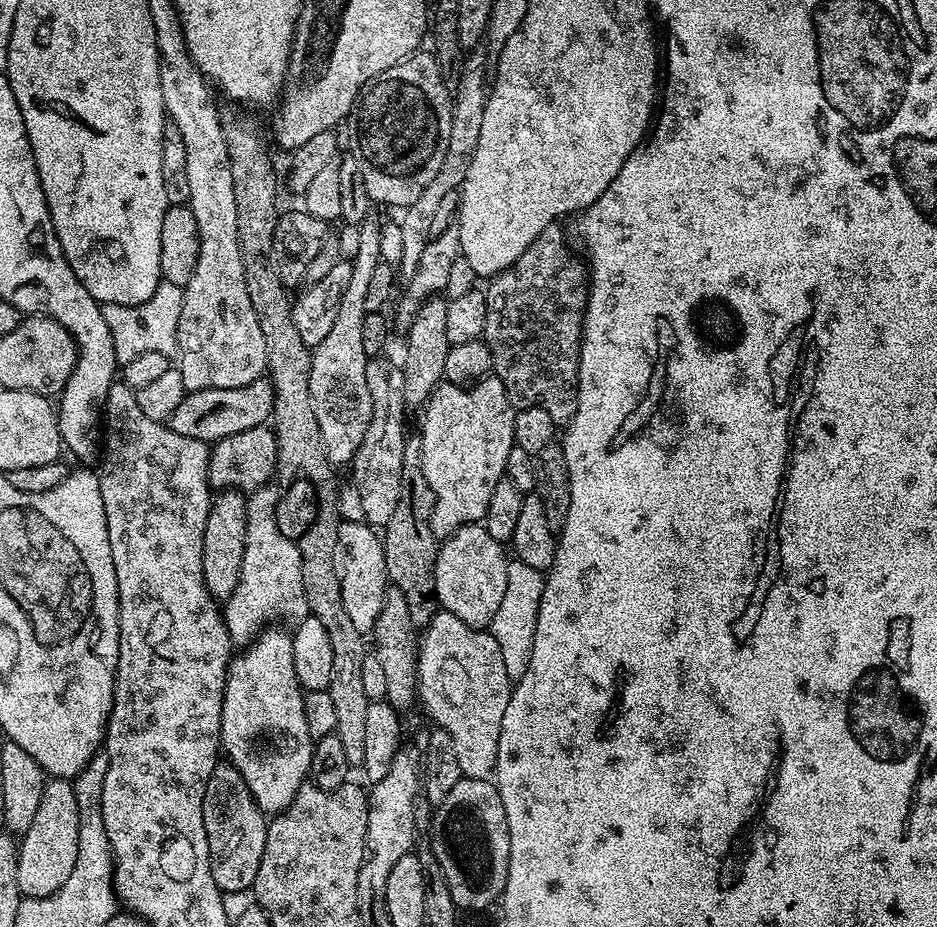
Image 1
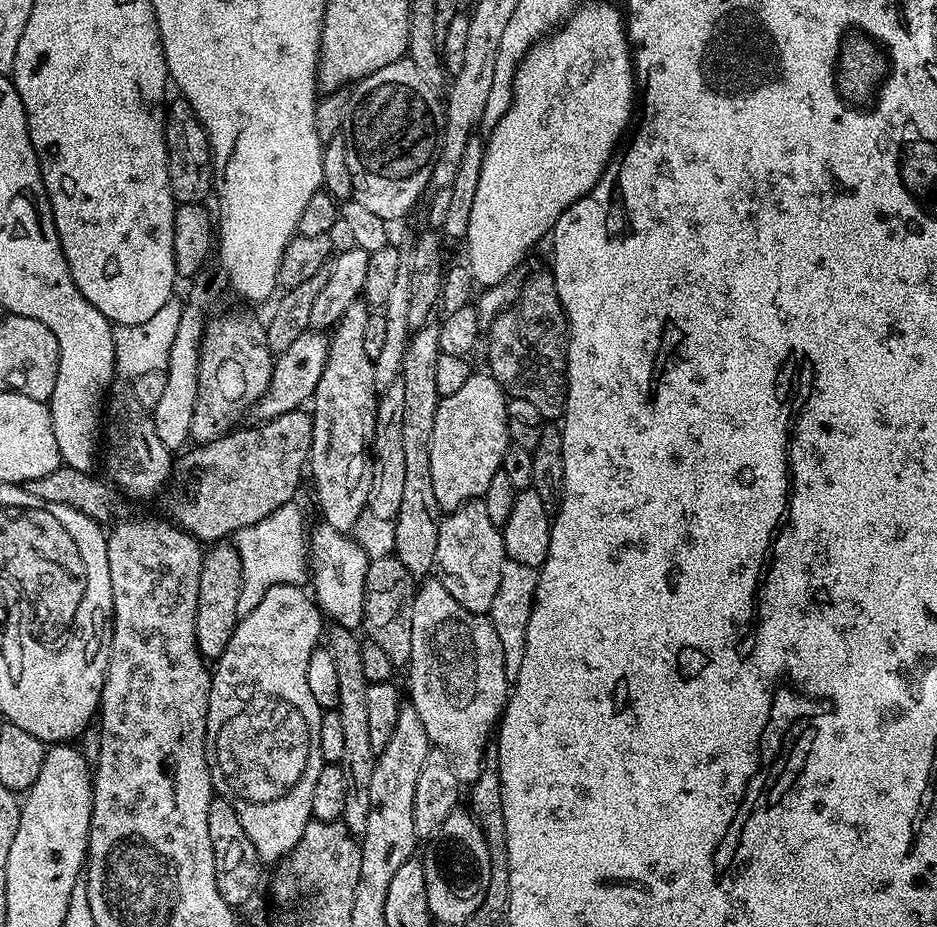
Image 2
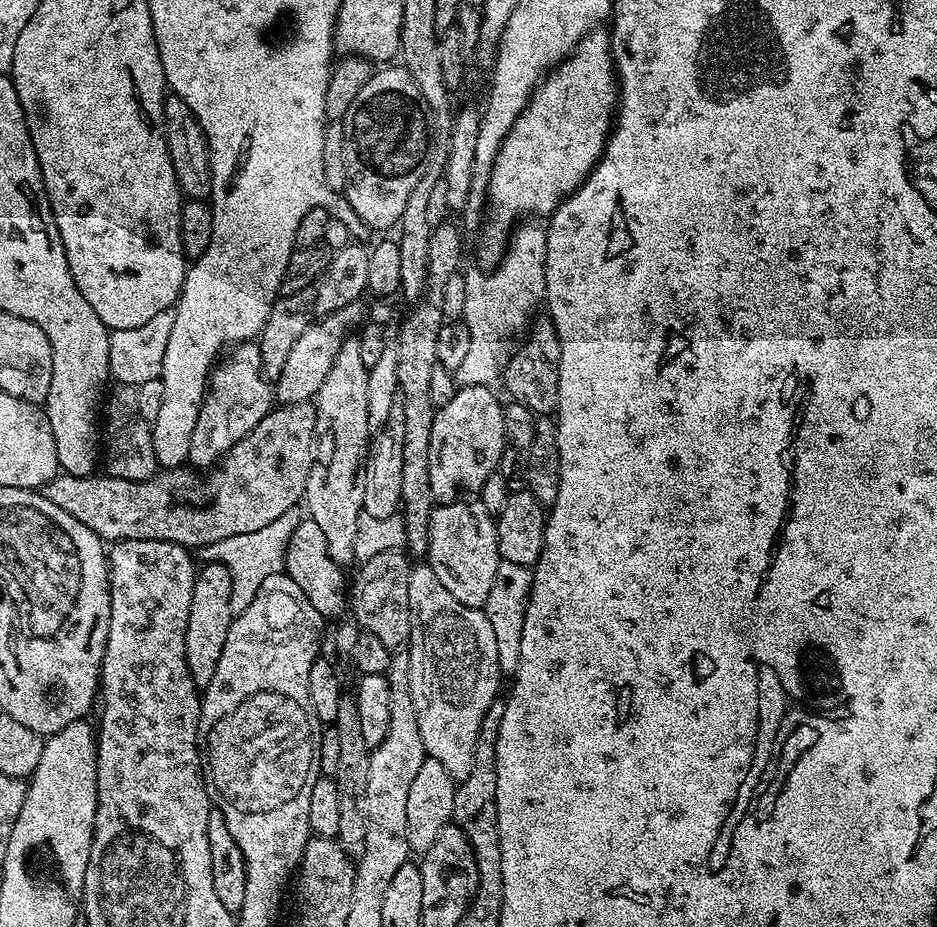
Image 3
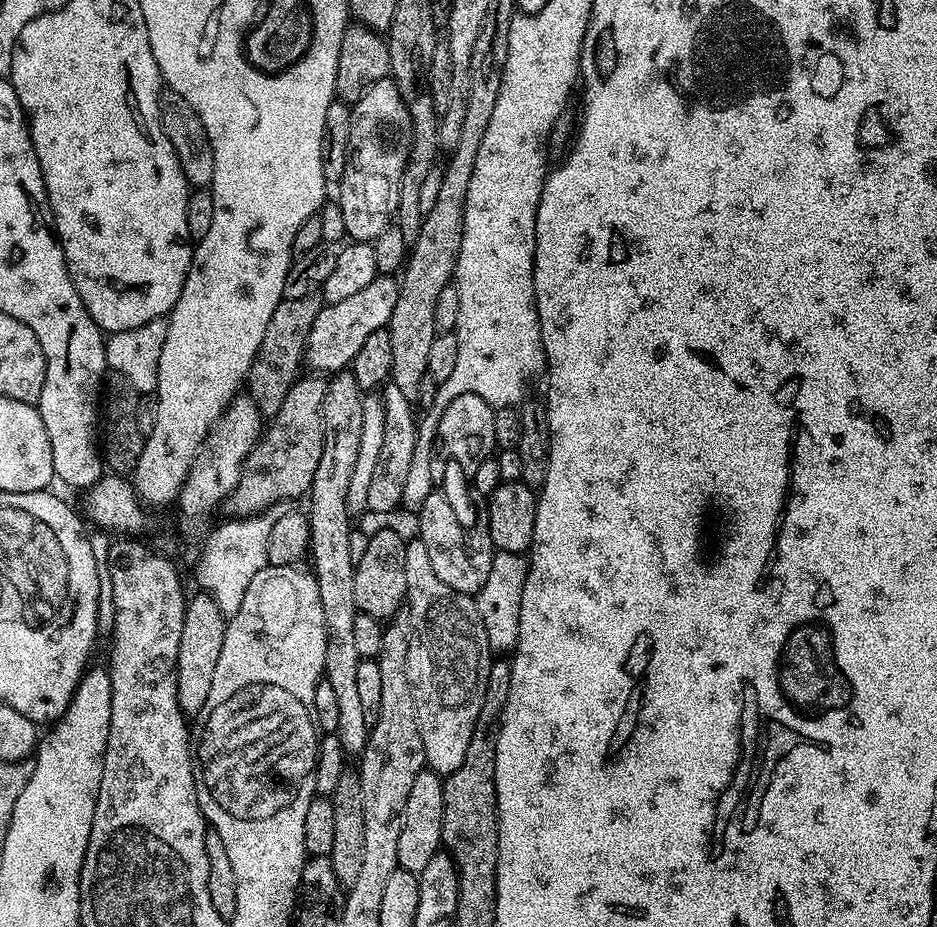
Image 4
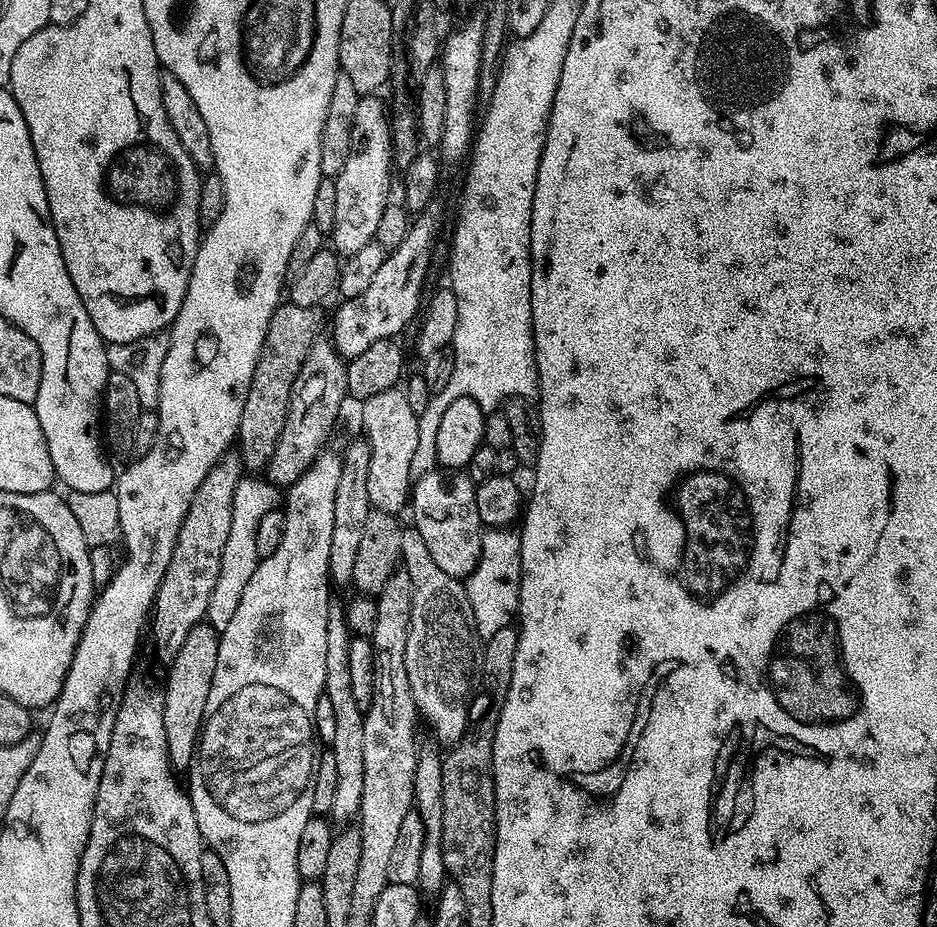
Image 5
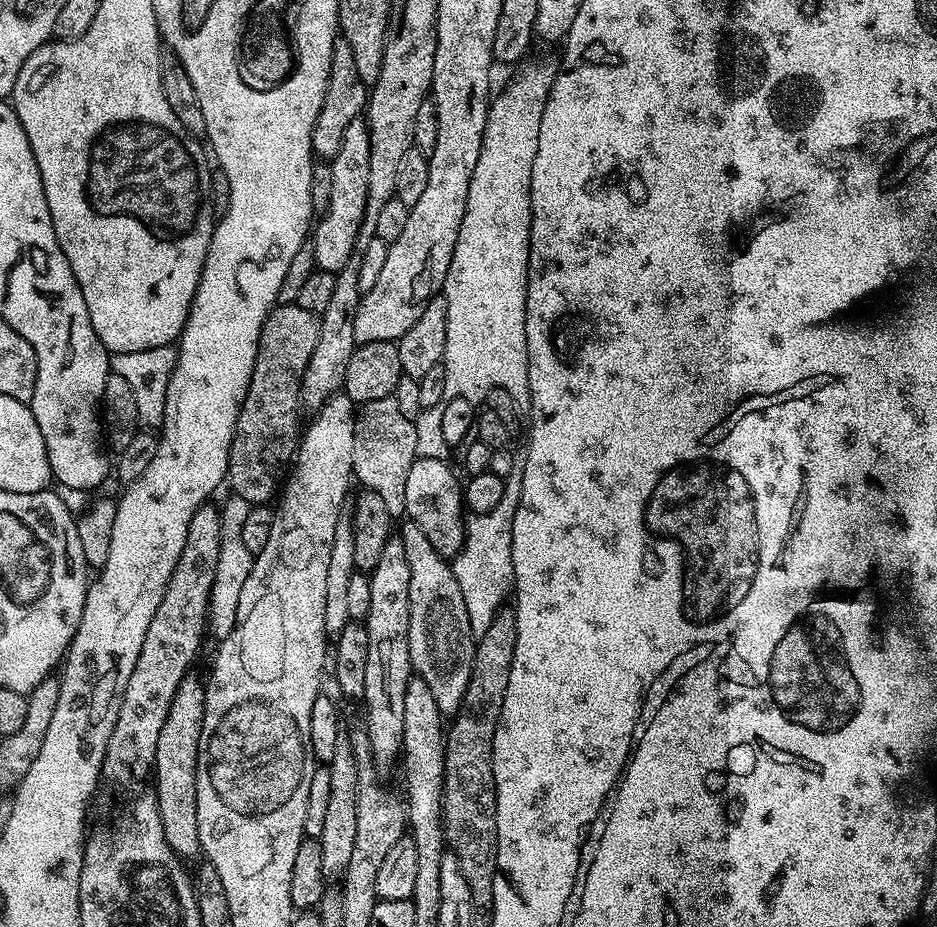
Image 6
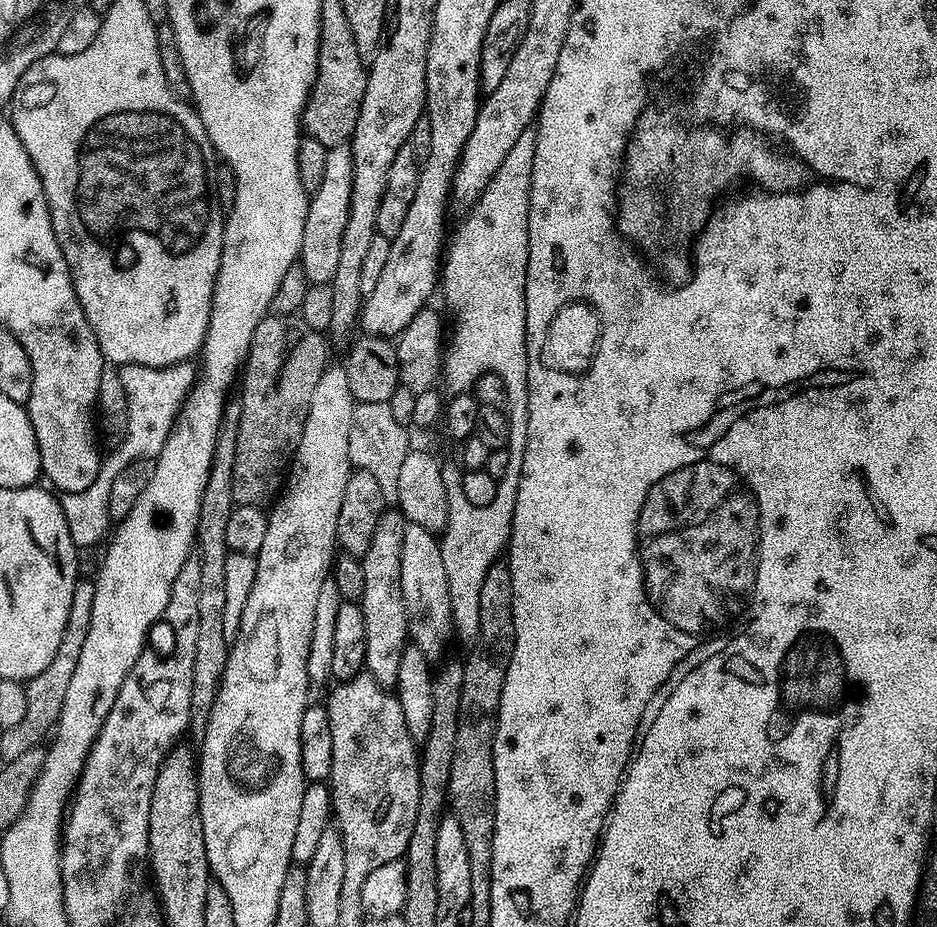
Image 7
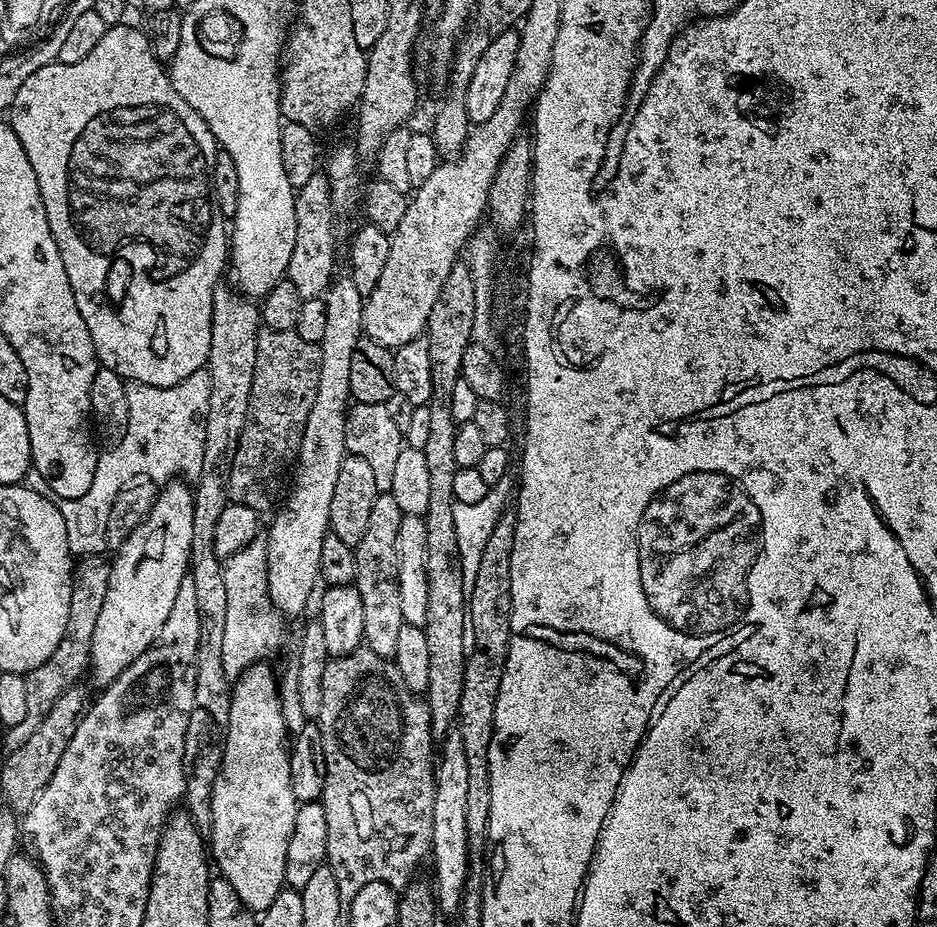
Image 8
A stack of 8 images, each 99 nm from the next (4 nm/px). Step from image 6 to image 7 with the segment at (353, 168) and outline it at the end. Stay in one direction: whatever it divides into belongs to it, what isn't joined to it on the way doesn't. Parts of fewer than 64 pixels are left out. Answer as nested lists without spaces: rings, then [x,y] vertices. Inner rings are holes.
[[[339,144],[328,149],[326,171],[316,192],[311,193],[306,214],[306,227],[302,230],[299,266],[309,284],[331,284],[338,271],[338,258],[342,251],[342,230],[346,230],[346,218],[350,218],[350,190],[354,182],[352,149]]]

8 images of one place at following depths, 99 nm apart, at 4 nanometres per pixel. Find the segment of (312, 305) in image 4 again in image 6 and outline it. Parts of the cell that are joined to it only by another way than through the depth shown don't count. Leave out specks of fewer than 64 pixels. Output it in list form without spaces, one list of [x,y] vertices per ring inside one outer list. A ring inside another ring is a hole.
[[[277,303],[276,307],[268,313],[266,322],[262,326],[250,386],[246,390],[246,398],[240,403],[236,432],[232,435],[232,445],[228,455],[227,487],[232,487],[233,494],[238,499],[245,500],[245,505],[267,505],[268,499],[272,495],[275,497],[281,491],[286,469],[293,463],[298,447],[298,437],[302,432],[300,387],[302,378],[306,374],[306,366],[310,362],[310,354],[314,354],[314,346],[318,346],[319,329],[320,322],[317,313],[302,310],[302,306],[297,303]]]

